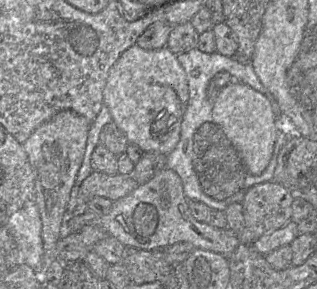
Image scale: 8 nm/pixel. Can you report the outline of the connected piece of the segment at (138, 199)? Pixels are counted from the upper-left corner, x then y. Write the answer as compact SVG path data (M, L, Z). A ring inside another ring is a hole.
M166 168L127 196L114 201L107 215L99 216L90 211L68 215L67 208L60 237L78 232L85 226L101 226L108 236L115 237L126 248L147 251L162 250L173 244L188 242L195 249L209 250L228 257L240 244L237 235L229 228L219 229L193 218L180 177L175 171Z

